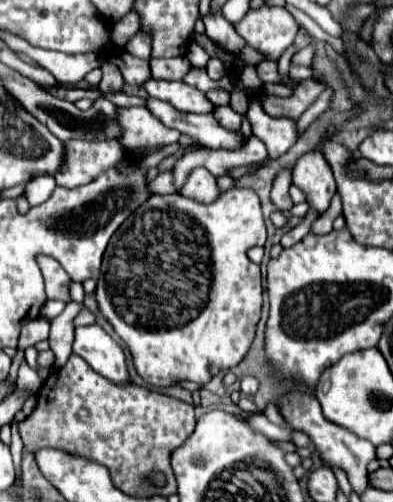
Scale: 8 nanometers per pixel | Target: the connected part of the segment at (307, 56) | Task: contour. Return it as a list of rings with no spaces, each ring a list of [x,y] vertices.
[[[314,46],[300,49],[291,59],[291,65],[310,67],[314,56]]]

